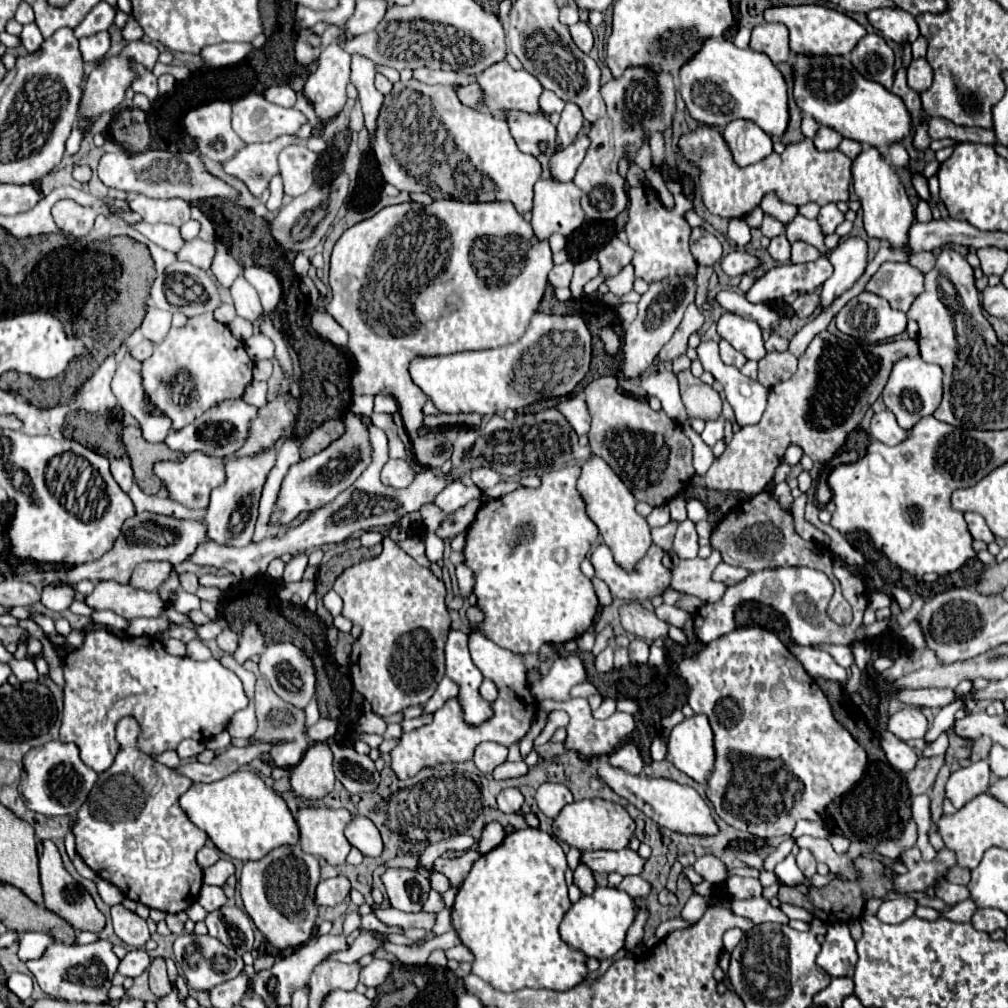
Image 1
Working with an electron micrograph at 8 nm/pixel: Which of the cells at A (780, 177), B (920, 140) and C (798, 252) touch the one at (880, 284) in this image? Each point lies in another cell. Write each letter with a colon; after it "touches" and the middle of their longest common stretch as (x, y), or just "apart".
A: apart
B: apart
C: apart

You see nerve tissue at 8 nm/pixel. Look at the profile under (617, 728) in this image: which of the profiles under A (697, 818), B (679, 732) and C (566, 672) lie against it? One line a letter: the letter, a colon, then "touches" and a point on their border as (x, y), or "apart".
A: touches (597, 756)
B: apart
C: touches (553, 700)

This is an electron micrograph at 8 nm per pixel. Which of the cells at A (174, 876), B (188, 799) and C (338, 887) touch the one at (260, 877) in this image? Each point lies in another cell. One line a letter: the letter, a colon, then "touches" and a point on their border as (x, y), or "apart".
A: apart
B: touches (270, 851)
C: touches (314, 894)

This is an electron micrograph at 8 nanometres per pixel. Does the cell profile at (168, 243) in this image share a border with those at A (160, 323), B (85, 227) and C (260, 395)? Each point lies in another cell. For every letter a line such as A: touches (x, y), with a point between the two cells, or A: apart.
A: apart
B: apart
C: apart

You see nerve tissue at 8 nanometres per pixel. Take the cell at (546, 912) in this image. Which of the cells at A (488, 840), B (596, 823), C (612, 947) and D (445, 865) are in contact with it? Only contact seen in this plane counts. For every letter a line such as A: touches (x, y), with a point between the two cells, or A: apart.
A: touches (495, 847)
B: touches (557, 840)
C: touches (565, 941)
D: touches (468, 872)

